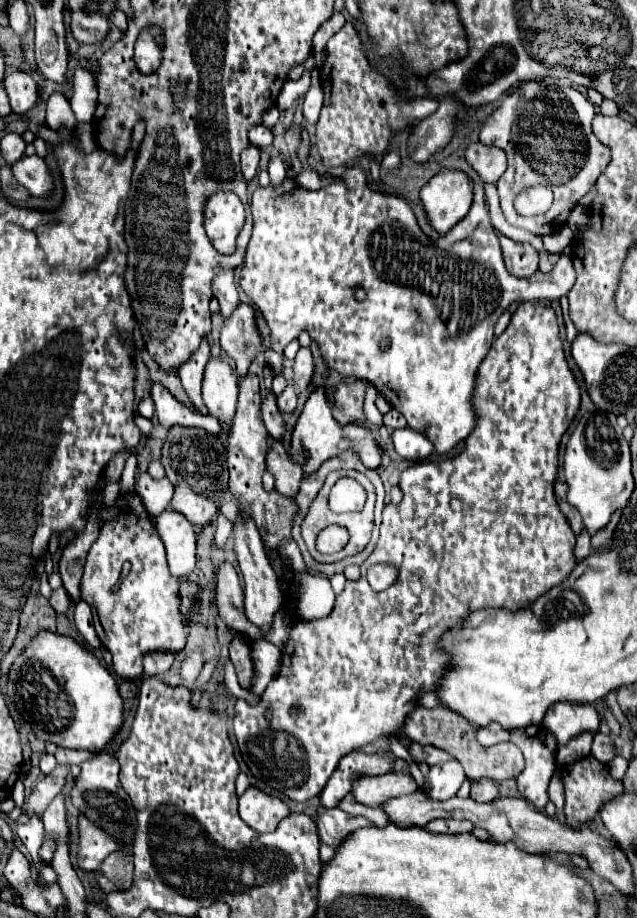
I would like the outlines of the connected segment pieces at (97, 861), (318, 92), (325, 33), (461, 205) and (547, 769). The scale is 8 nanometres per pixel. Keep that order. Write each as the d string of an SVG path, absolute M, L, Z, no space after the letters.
M85 815L79 817L77 831L79 831L77 865L85 873L95 871L101 865L101 861L117 849L117 841L113 841L111 835L103 835L99 827L93 827L93 823Z
M313 71L311 73L311 87L309 87L305 101L303 101L303 113L305 113L307 123L317 121L321 107L323 107L323 89L321 89L321 83L319 83L319 73Z
M335 11L335 13L319 27L319 31L315 33L315 37L313 37L313 53L315 53L315 59L317 59L317 67L321 67L321 63L323 63L323 59L325 59L325 45L327 45L327 41L329 41L343 25L345 25L345 17L343 17L339 11Z
M441 171L421 189L421 201L431 225L445 233L467 215L473 201L473 181L463 171Z
M487 725L487 727L479 727L477 733L483 735L483 743L499 743L499 741L511 741L515 743L521 751L523 751L523 757L525 757L525 769L515 777L515 783L517 783L517 791L519 795L529 801L535 809L543 811L545 805L549 803L549 797L547 797L547 785L549 785L549 779L553 777L553 771L555 771L555 751L557 751L557 743L555 743L555 737L551 733L547 733L541 725L531 725L531 727L525 727L525 729L515 729L515 731L505 731L501 725Z

